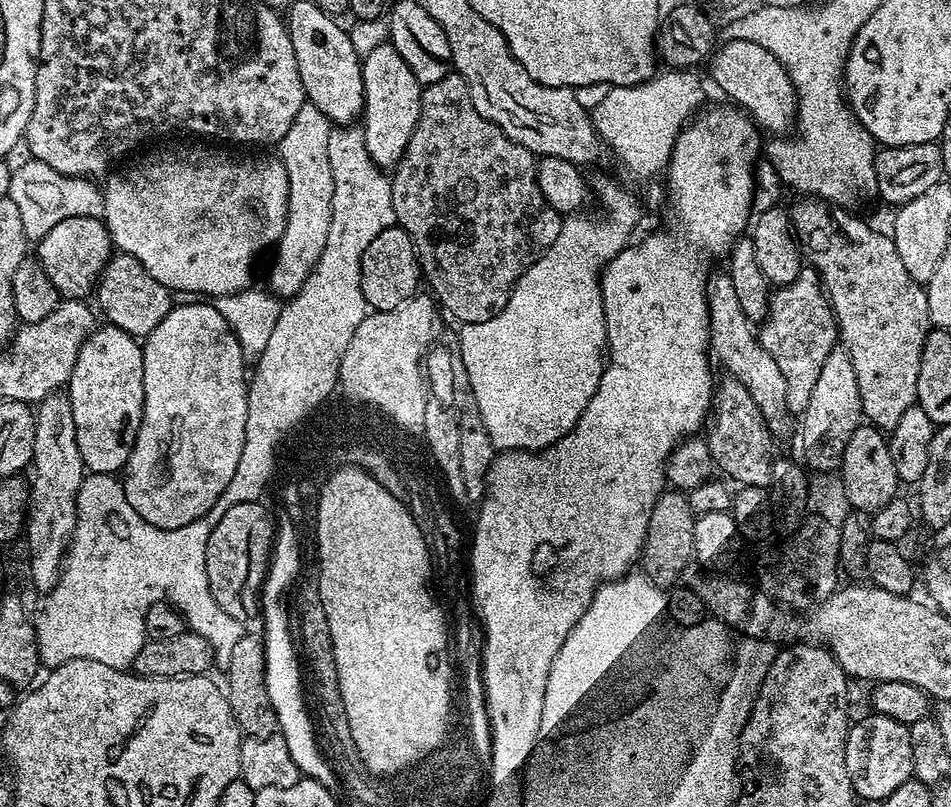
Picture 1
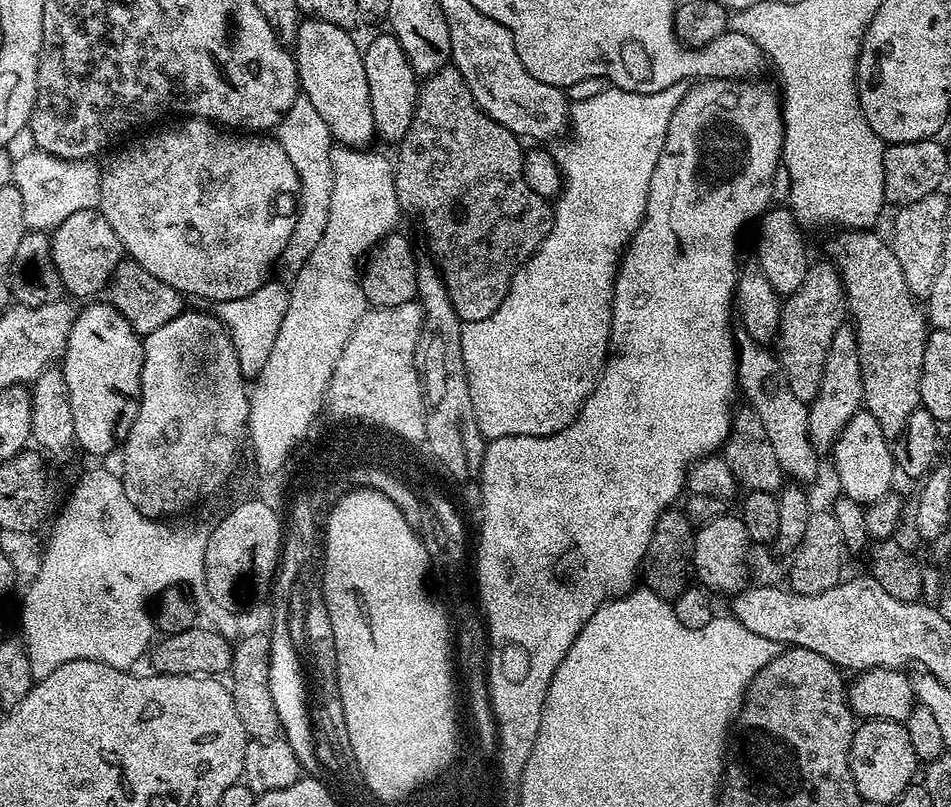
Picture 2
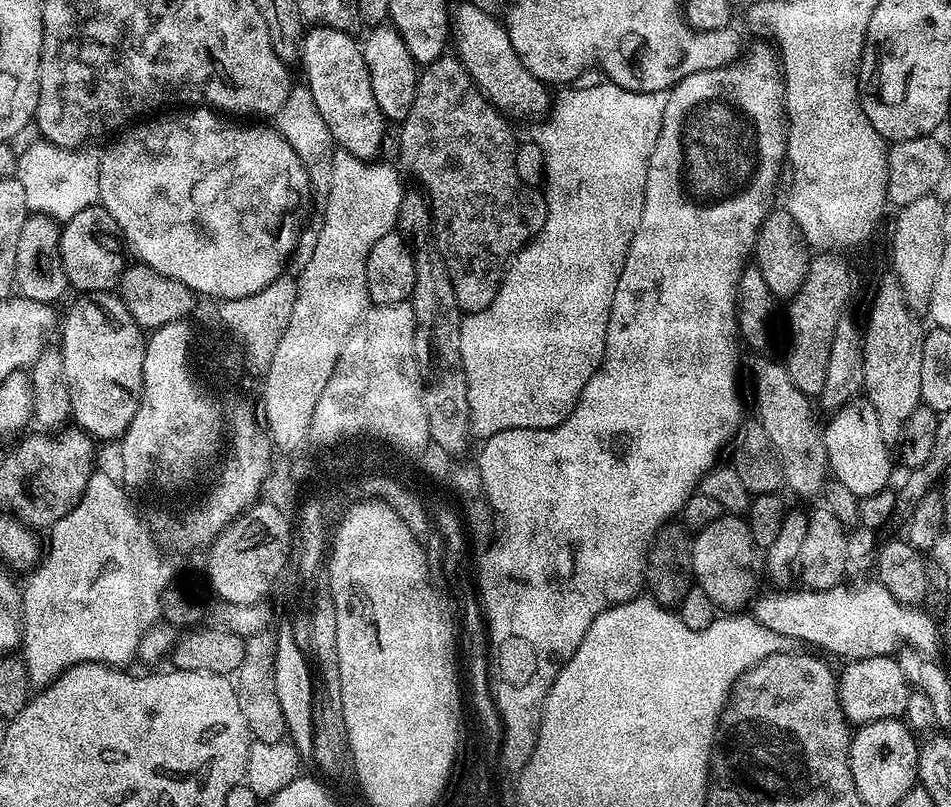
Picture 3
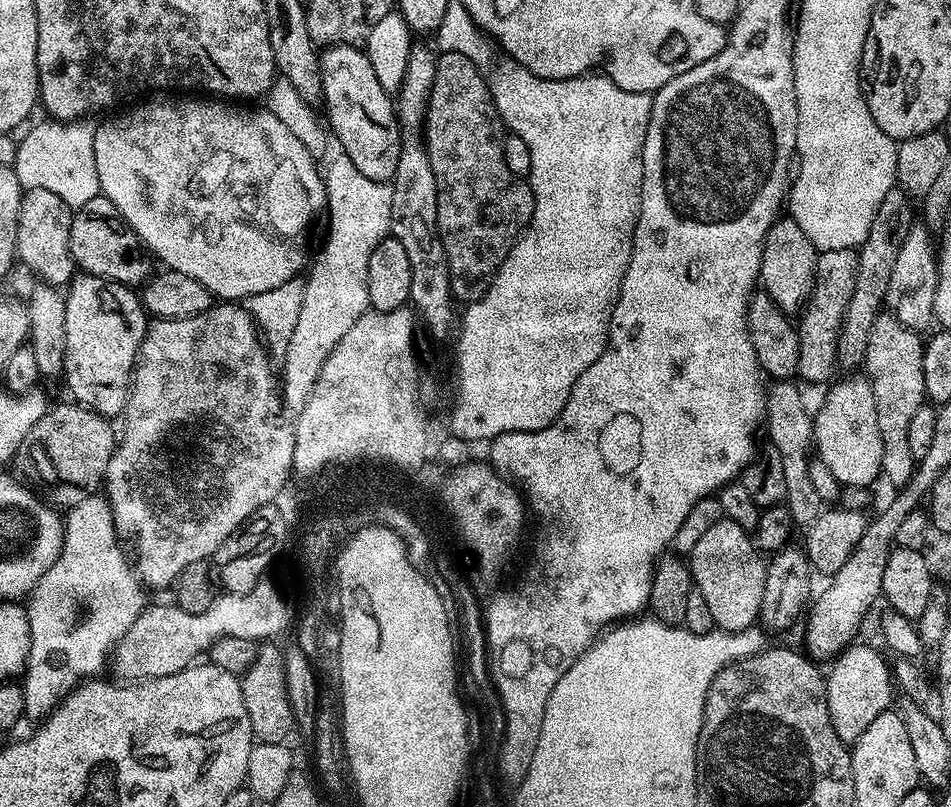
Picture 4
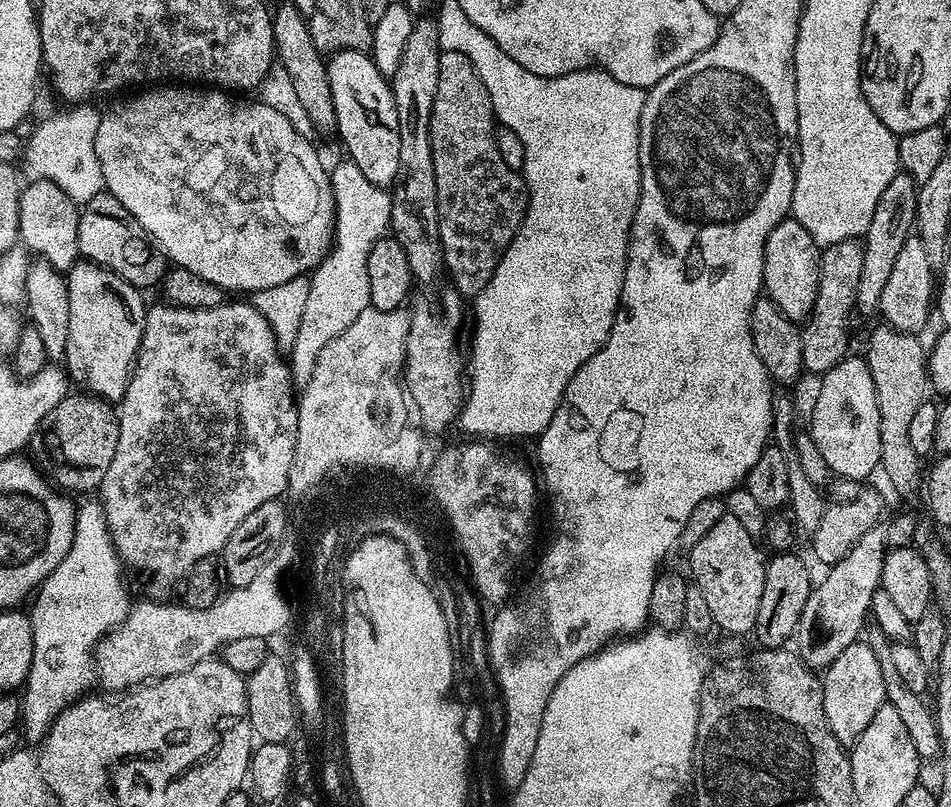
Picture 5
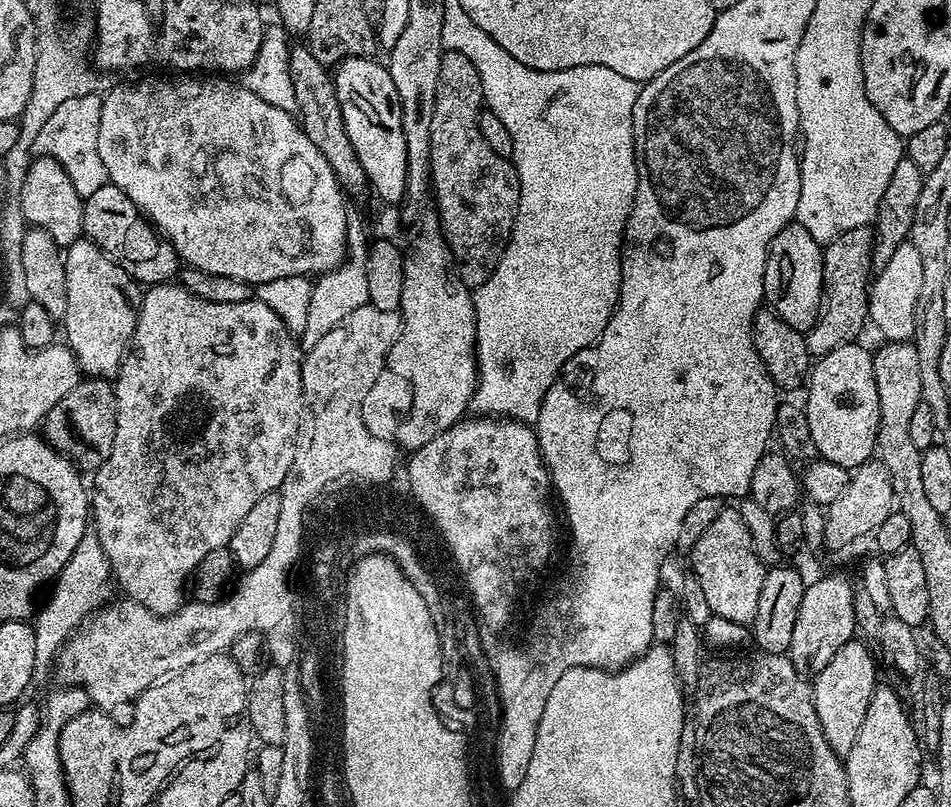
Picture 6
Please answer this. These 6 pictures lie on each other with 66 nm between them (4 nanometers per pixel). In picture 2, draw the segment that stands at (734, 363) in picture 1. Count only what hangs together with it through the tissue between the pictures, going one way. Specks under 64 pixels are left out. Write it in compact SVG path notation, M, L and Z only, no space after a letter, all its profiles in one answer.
M740 330L734 340L738 345L736 354L736 379L741 393L748 395L747 403L753 412L762 418L762 426L770 437L770 446L774 446L774 455L778 457L778 466L785 477L796 482L810 482L818 474L822 465L818 449L812 445L808 429L808 404L794 396L779 359L768 353L763 344L756 344Z

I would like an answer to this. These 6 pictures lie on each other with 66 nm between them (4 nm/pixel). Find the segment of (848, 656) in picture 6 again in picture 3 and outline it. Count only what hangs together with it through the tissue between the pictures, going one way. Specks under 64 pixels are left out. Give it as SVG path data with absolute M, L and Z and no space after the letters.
M871 656L853 660L845 665L845 668L839 669L838 672L838 687L840 705L849 725L859 726L879 720L895 720L905 715L910 685L896 658Z

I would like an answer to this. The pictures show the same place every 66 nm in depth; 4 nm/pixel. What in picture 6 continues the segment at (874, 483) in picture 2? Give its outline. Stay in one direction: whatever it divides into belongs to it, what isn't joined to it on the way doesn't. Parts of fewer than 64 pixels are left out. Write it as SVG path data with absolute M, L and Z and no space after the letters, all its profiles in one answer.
M860 342L846 346L838 346L838 350L830 350L830 354L819 357L813 363L806 381L808 401L803 401L802 407L809 420L811 437L819 455L838 466L855 470L861 464L867 464L873 459L876 451L876 431L878 430L878 386L874 386L873 353L867 352Z

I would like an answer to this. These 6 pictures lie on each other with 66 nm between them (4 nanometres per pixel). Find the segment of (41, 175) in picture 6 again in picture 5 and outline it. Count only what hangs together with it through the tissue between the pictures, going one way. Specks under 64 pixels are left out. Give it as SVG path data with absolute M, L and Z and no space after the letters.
M34 180L23 185L20 193L19 243L33 257L43 258L64 274L78 260L78 222L80 208L53 180Z

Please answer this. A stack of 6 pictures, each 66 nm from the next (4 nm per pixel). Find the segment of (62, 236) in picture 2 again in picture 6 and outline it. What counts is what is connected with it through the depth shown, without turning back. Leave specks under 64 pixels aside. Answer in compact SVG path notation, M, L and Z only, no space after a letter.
M111 182L101 186L99 190L94 190L94 194L84 197L84 231L83 235L87 239L92 240L100 249L112 257L116 264L122 270L126 270L126 274L130 274L133 280L141 286L151 286L153 284L167 284L179 273L182 267L182 261L177 256L175 250L166 250L166 256L158 256L158 250L154 248L154 234L148 234L146 227L142 228L140 219L144 217L140 207L129 198L125 192L118 190L118 186L114 186Z

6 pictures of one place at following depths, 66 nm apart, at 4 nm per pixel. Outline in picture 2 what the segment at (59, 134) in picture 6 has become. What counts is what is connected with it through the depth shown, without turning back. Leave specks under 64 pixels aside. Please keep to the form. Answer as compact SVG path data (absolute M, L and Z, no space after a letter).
M31 150L25 156L15 157L16 165L12 175L12 184L22 194L22 206L24 207L24 223L32 230L52 230L61 224L70 214L78 214L78 210L90 210L100 207L100 174L101 169L95 168L91 159L87 160L63 160L52 156L49 152Z

